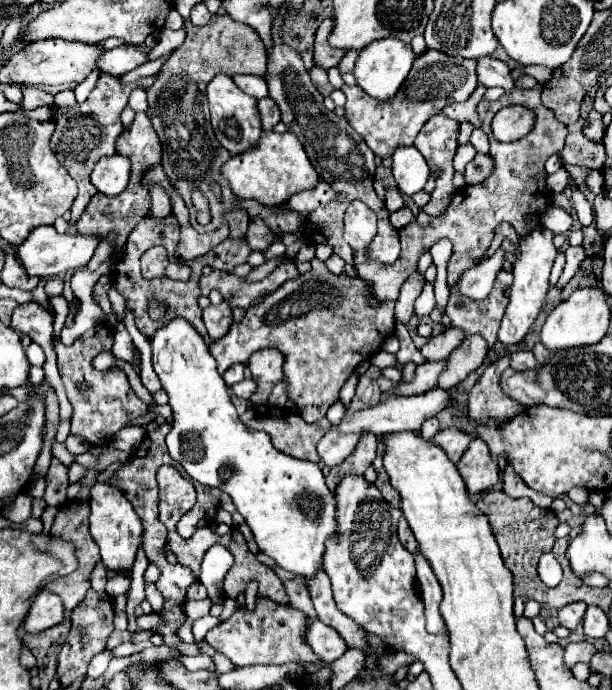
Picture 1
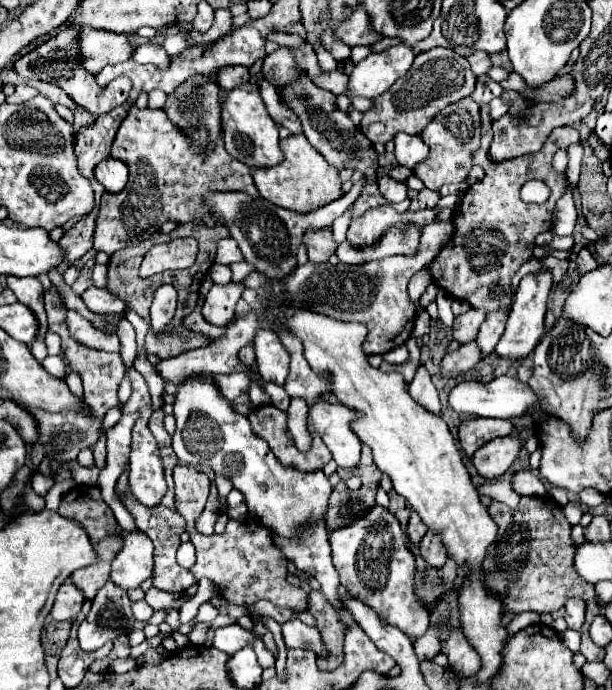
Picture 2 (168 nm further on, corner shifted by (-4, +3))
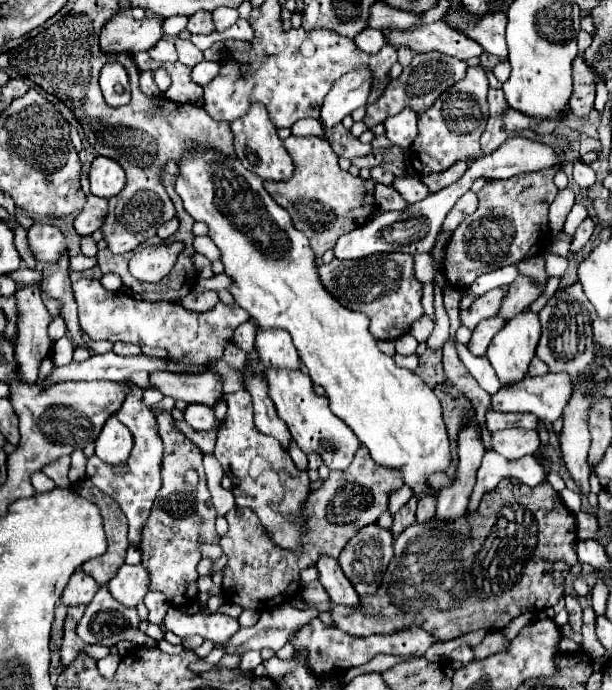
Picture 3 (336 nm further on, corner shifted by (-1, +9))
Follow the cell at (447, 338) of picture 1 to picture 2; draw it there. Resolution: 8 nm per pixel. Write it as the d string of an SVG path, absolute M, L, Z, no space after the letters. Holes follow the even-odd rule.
M470 309L468 313L456 317L454 325L452 325L452 339L458 341L460 345L474 341L476 333L478 333L478 327L484 321L484 317L486 317L486 313L476 311L476 309Z

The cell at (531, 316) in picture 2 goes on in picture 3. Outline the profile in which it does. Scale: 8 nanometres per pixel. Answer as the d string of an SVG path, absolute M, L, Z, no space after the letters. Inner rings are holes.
M531 311L519 313L511 319L491 341L487 359L503 387L519 383L527 375L527 367L535 355L535 347L541 335L539 317Z

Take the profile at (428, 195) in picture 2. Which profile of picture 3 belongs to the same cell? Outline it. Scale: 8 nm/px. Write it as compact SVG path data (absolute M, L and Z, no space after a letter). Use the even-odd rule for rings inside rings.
M455 163L455 167L449 167L447 171L441 171L441 173L435 173L435 175L425 175L421 177L421 181L429 187L431 193L437 193L445 187L449 187L451 183L455 183L457 179L463 177L463 171L467 171L469 163Z

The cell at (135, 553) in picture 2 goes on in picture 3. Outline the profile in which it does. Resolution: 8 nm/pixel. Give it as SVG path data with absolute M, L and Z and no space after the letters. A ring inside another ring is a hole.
M121 565L117 575L107 583L109 593L125 607L137 607L149 591L149 575L143 565Z

